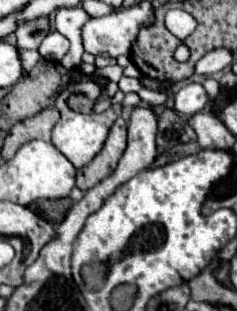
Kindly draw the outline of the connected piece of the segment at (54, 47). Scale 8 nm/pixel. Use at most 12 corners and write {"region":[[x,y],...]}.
{"region":[[51,31],[39,47],[47,61],[59,61],[69,51],[69,41]]}

